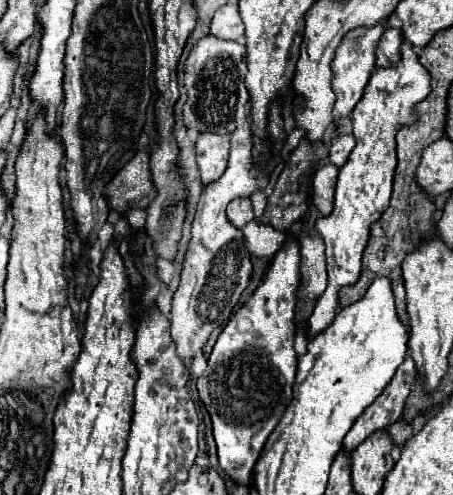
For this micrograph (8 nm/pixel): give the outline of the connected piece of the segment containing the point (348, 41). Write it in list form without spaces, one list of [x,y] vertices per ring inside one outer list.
[[[387,20],[383,22],[383,26],[375,26],[373,30],[353,30],[349,32],[341,46],[337,48],[335,52],[335,58],[333,58],[333,72],[335,72],[335,78],[333,78],[333,90],[337,94],[337,102],[333,106],[333,110],[345,118],[351,114],[351,110],[355,108],[355,104],[361,100],[363,96],[363,90],[371,78],[371,72],[375,70],[375,62],[373,62],[373,46],[377,46],[377,38],[381,38],[381,30],[385,30],[387,26]]]

